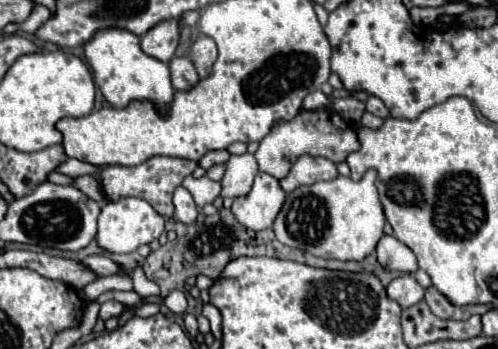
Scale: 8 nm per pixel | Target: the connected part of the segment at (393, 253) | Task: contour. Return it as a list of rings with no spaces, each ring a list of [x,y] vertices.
[[[384,235],[376,247],[378,261],[388,271],[402,271],[402,273],[414,273],[418,269],[414,253],[402,245],[396,237]]]

